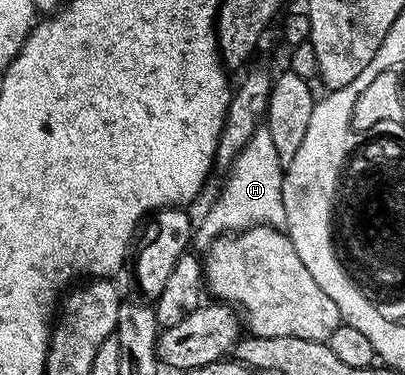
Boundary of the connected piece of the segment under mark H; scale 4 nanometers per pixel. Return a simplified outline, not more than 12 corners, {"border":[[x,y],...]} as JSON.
{"border":[[258,128],[192,234],[202,252],[249,226],[285,227],[272,132]]}

